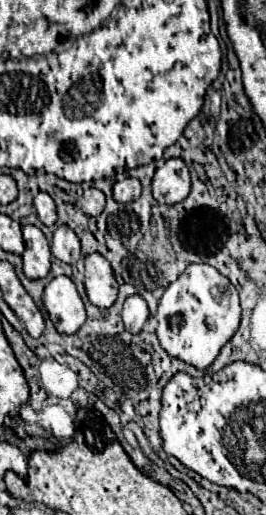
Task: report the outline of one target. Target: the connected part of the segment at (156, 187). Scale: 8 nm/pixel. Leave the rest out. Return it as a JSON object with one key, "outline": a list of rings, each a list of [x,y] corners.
{"outline":[[[168,159],[156,169],[152,179],[152,193],[158,203],[174,205],[190,193],[190,171],[182,159]]]}

